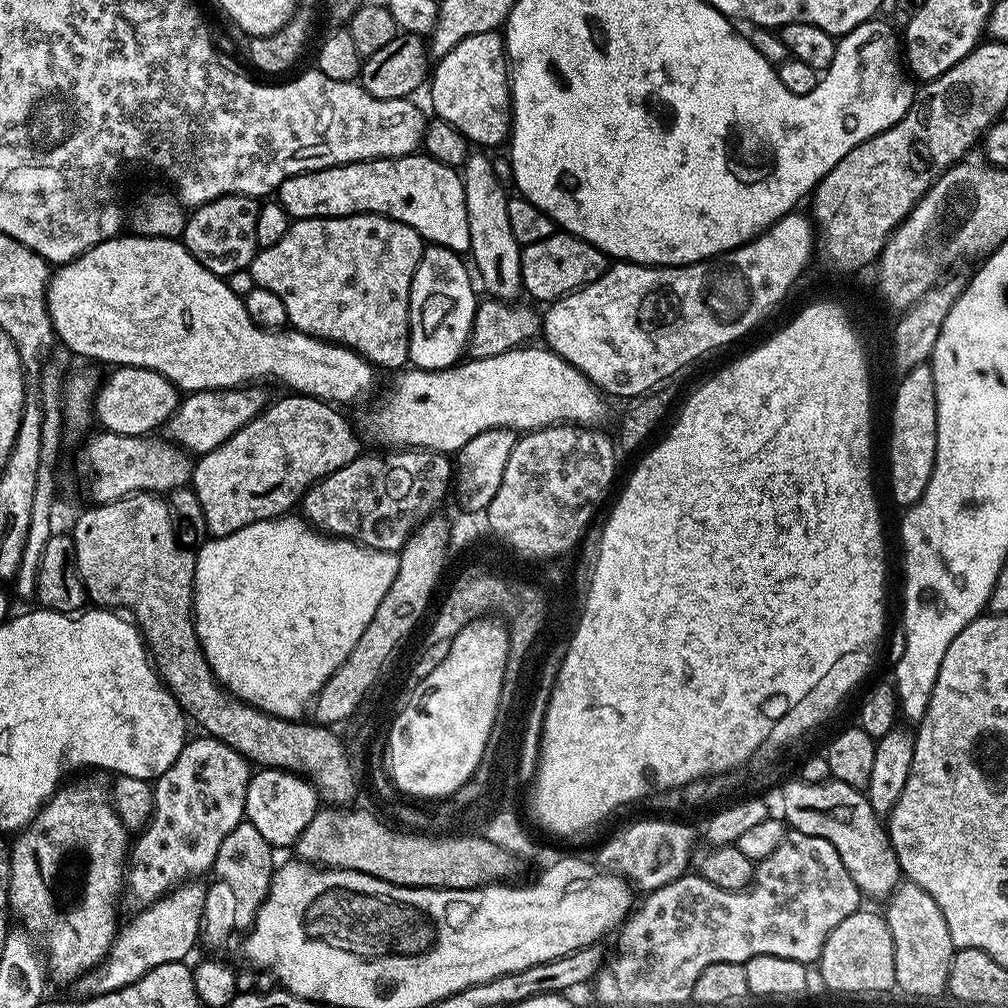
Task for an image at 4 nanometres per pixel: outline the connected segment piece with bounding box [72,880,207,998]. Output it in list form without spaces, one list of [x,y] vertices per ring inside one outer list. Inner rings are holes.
[[[199,881],[186,882],[162,899],[141,909],[136,918],[125,928],[123,925],[119,929],[115,940],[109,945],[103,963],[73,981],[73,993],[80,998],[101,996],[132,985],[138,978],[142,978],[143,974],[148,974],[157,966],[185,961],[203,929],[206,892],[207,887],[200,885]]]

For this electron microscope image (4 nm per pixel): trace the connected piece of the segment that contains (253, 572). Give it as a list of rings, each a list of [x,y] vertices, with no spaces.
[[[285,514],[275,520],[254,522],[229,536],[217,536],[205,540],[196,552],[196,577],[192,598],[196,633],[208,664],[212,667],[212,673],[232,695],[238,697],[239,700],[245,700],[253,708],[261,708],[264,712],[287,720],[303,717],[304,707],[307,704],[309,707],[315,701],[316,693],[328,684],[330,674],[334,674],[334,670],[338,670],[338,666],[346,662],[346,654],[350,654],[358,638],[362,638],[362,630],[370,626],[370,618],[374,618],[374,610],[378,610],[378,602],[386,598],[395,575],[398,573],[399,555],[397,553],[374,550],[364,544],[357,544],[355,540],[327,535],[296,514]]]

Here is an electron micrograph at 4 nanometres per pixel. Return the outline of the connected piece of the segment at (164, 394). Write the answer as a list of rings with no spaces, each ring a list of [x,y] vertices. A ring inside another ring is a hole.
[[[117,367],[107,377],[103,377],[102,383],[94,399],[94,416],[101,429],[114,434],[126,434],[127,436],[146,436],[157,431],[156,427],[167,425],[169,418],[176,412],[182,399],[180,389],[175,388],[162,374],[158,374],[149,368],[125,368]]]

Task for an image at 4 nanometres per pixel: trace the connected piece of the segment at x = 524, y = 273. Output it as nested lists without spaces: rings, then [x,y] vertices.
[[[557,230],[550,238],[542,238],[542,242],[525,244],[520,250],[520,282],[523,291],[543,302],[559,300],[584,284],[602,278],[609,267],[609,257],[602,250],[563,230]]]

